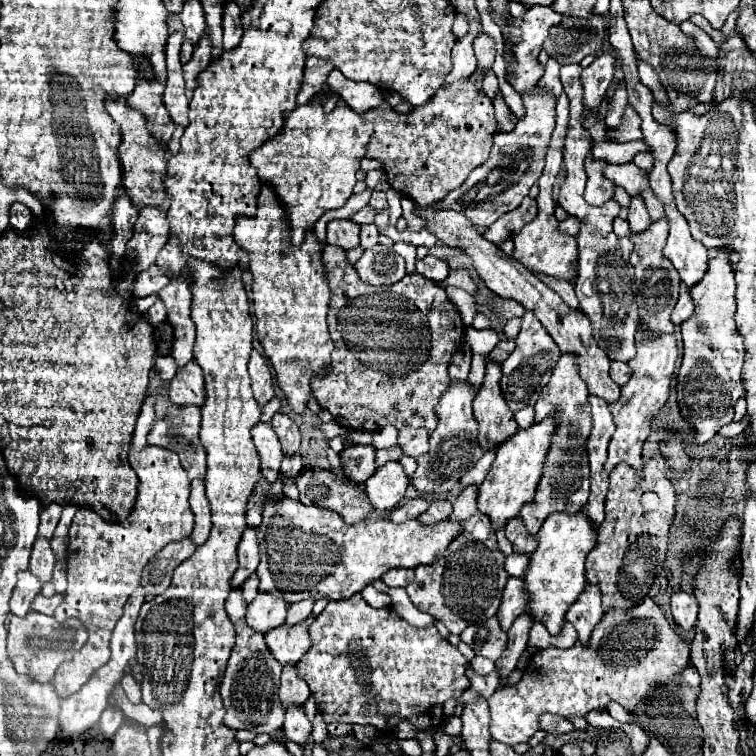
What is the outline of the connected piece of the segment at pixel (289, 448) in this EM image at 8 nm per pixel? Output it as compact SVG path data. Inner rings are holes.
M277 412L271 420L271 426L273 426L273 430L281 442L283 454L295 456L299 452L299 446L301 446L301 434L299 434L297 424L291 418L287 418L283 412Z

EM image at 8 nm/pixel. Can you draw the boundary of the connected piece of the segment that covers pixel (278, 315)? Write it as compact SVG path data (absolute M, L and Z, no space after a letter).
M263 184L261 188L257 216L241 216L237 220L235 242L249 254L257 338L275 370L277 386L285 392L287 404L295 414L303 414L311 398L311 376L329 374L333 352L333 342L325 320L331 290L327 286L327 276L321 262L323 246L317 242L313 232L307 232L307 238L299 248L291 246L287 214L269 184Z

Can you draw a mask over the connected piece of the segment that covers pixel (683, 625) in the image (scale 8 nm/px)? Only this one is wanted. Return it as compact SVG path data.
M675 592L671 596L671 612L673 612L673 620L681 630L691 630L697 622L697 600L685 592Z

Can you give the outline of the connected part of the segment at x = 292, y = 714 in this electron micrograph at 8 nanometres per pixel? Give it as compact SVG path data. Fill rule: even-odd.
M289 706L287 708L283 732L287 734L289 740L293 740L295 744L299 744L301 748L309 742L311 722L309 722L309 718L307 718L307 714L305 714L305 710L301 706Z

